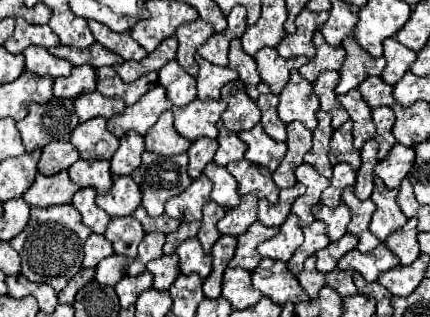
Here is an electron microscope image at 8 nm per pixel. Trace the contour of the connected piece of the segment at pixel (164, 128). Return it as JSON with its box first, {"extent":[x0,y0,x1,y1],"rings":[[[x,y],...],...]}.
{"extent":[145,110,191,154],"rings":[[[167,110],[159,116],[159,120],[151,126],[145,134],[145,148],[149,152],[163,152],[163,154],[183,154],[187,152],[191,142],[183,138],[173,126],[173,112]]]}

